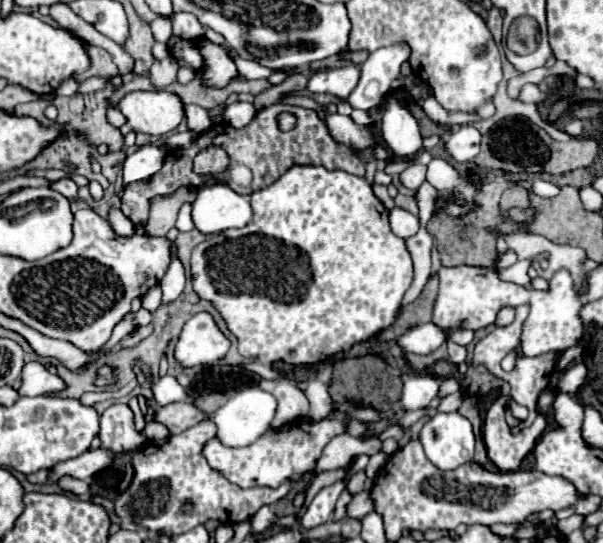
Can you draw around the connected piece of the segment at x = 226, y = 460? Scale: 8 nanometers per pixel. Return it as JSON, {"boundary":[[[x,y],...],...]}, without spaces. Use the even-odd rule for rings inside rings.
{"boundary":[[[330,416],[324,418],[322,422],[316,422],[316,424],[306,422],[306,420],[296,420],[296,422],[290,422],[284,428],[270,430],[268,434],[264,434],[264,438],[258,438],[252,446],[246,446],[246,448],[240,448],[240,450],[220,446],[220,440],[214,438],[212,442],[208,442],[204,446],[204,456],[208,458],[212,468],[220,470],[230,482],[234,482],[242,488],[250,488],[254,484],[276,488],[286,478],[298,482],[306,472],[314,472],[316,460],[320,458],[324,446],[334,436],[344,434],[344,424],[346,422],[334,420]],[[284,430],[288,430],[288,434],[280,434]]]}

